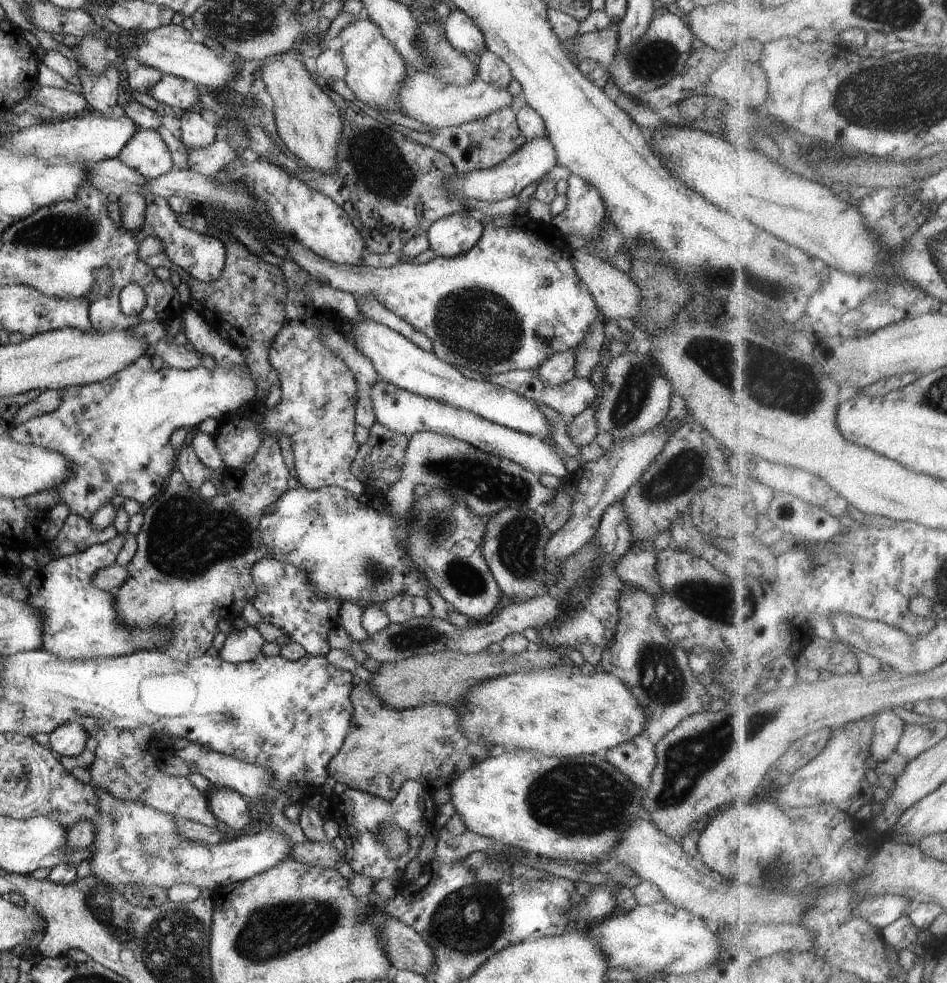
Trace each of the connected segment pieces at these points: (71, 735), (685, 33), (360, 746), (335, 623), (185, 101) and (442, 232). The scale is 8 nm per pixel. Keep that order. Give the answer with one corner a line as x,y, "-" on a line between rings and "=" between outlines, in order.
66,723
50,733
50,749
62,757
75,757
85,749
88,738
89,734
80,723
=
670,11
655,15
644,34
624,50
618,49
613,56
610,68
611,81
624,94
636,98
639,94
664,86
670,79
682,72
687,58
693,51
692,42
695,36
685,19
=
356,680
351,692
353,704
351,729
346,735
342,748
332,758
328,765
329,776
336,782
342,782
351,789
374,795
386,802
391,801
399,791
401,784
407,780
417,780
430,787
429,780
442,778
448,786
460,773
468,767
482,762
494,753
486,747
480,747
463,733
457,723
458,712
444,704
426,705
411,709
393,709
386,706
380,698
373,694
368,681
=
266,556
252,568
251,575
256,585
256,592
251,603
261,614
264,622
270,622
298,642
308,655
326,657
331,648
328,634
340,626
339,610
342,602
336,597
326,597
318,593
307,574
291,564
284,564
275,558
=
165,75
151,89
148,89
147,93
154,97
156,102
179,107
183,111
192,110
200,95
196,87
188,90
183,81
180,77
=
452,213
433,222
425,232
429,248
441,257
452,258
470,250
480,240
484,219
478,215

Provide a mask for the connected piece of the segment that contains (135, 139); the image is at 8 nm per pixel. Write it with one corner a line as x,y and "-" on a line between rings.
138,129
121,148
116,159
148,181
174,168
170,151
157,129

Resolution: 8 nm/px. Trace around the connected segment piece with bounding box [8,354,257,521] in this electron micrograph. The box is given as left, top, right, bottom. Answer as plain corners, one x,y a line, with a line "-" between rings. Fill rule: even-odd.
144,354
100,382
63,388
62,402
55,411
28,419
8,430
9,437
17,443
38,445
69,460
71,475
55,488
60,496
59,502
66,504
73,515
90,521
101,505
110,504
115,496
146,504
156,492
160,492
164,480
176,468
176,451
170,447
170,438
176,429
194,428
206,419
221,421
226,414
238,414
257,402
255,382
247,368
240,371
239,367
217,367
211,372
203,366
178,370
164,364
155,370
150,360
151,357

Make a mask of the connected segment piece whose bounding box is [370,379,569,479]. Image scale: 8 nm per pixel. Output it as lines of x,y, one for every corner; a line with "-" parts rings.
382,379
372,385
370,394
376,420
398,434
411,437
417,432
432,431
469,442
488,454
510,459
538,476
552,474
561,479
569,473
564,465
565,461
556,454
553,446
538,437
496,424
470,411
405,391

